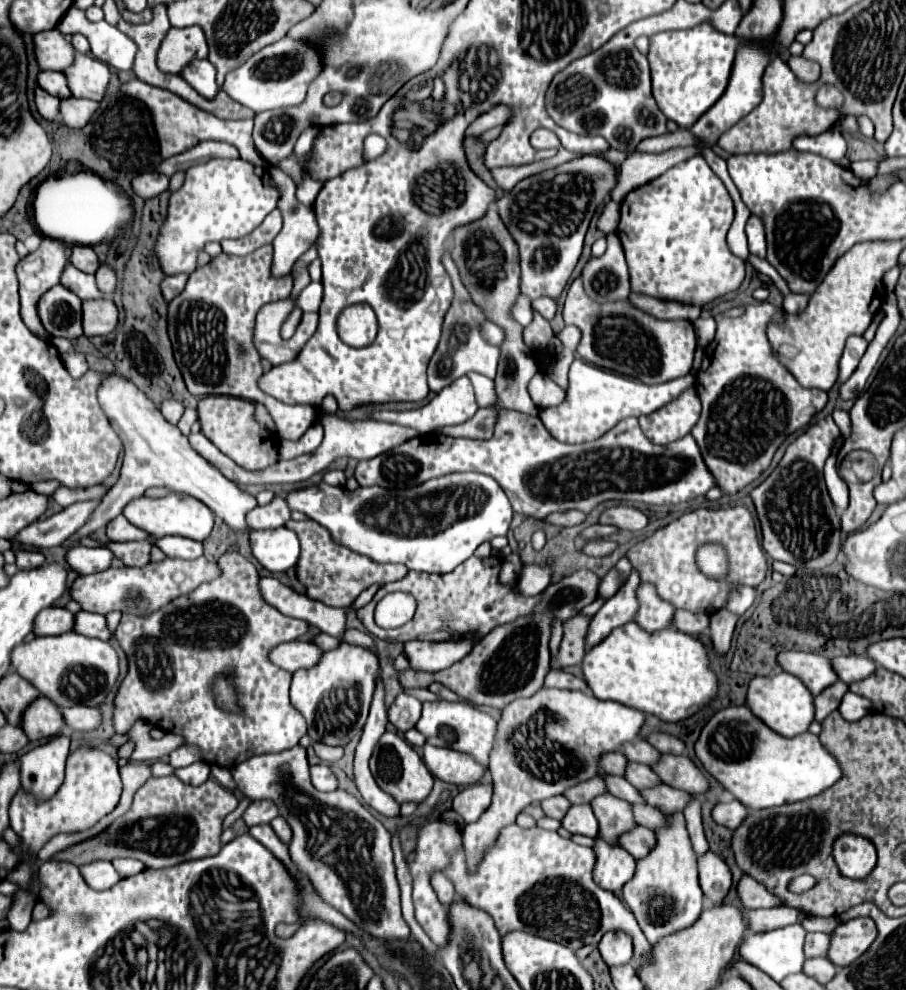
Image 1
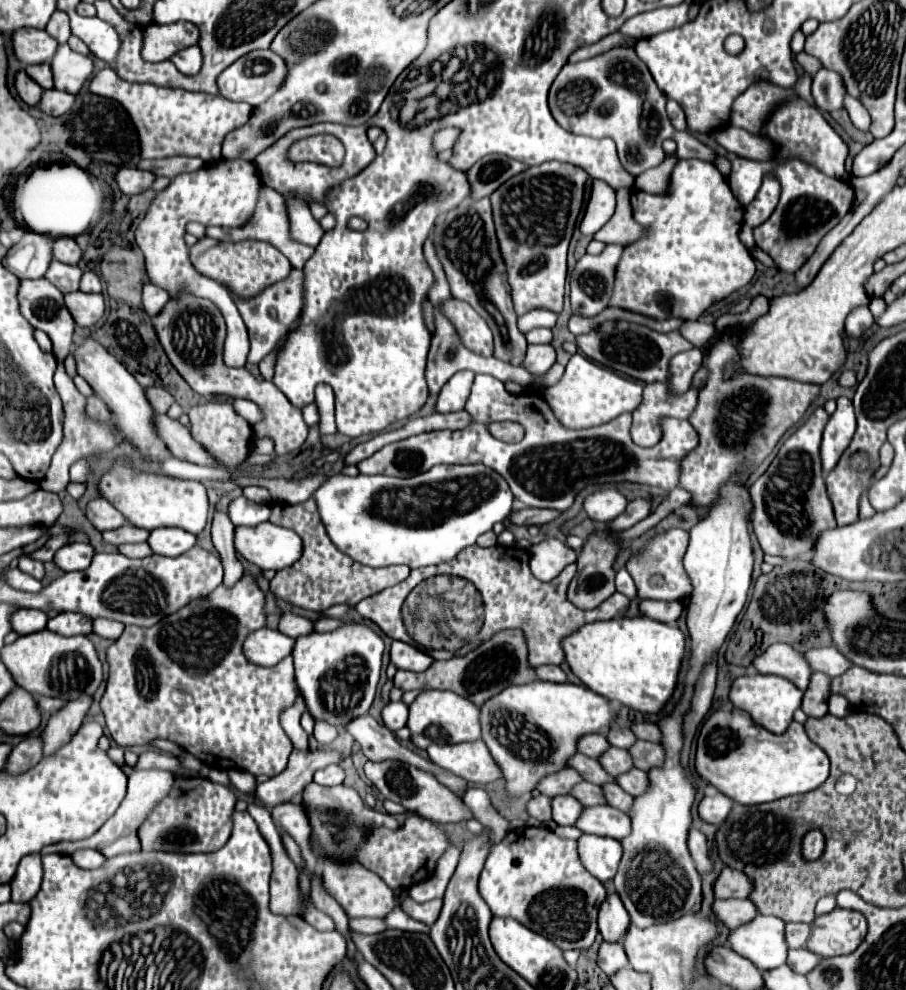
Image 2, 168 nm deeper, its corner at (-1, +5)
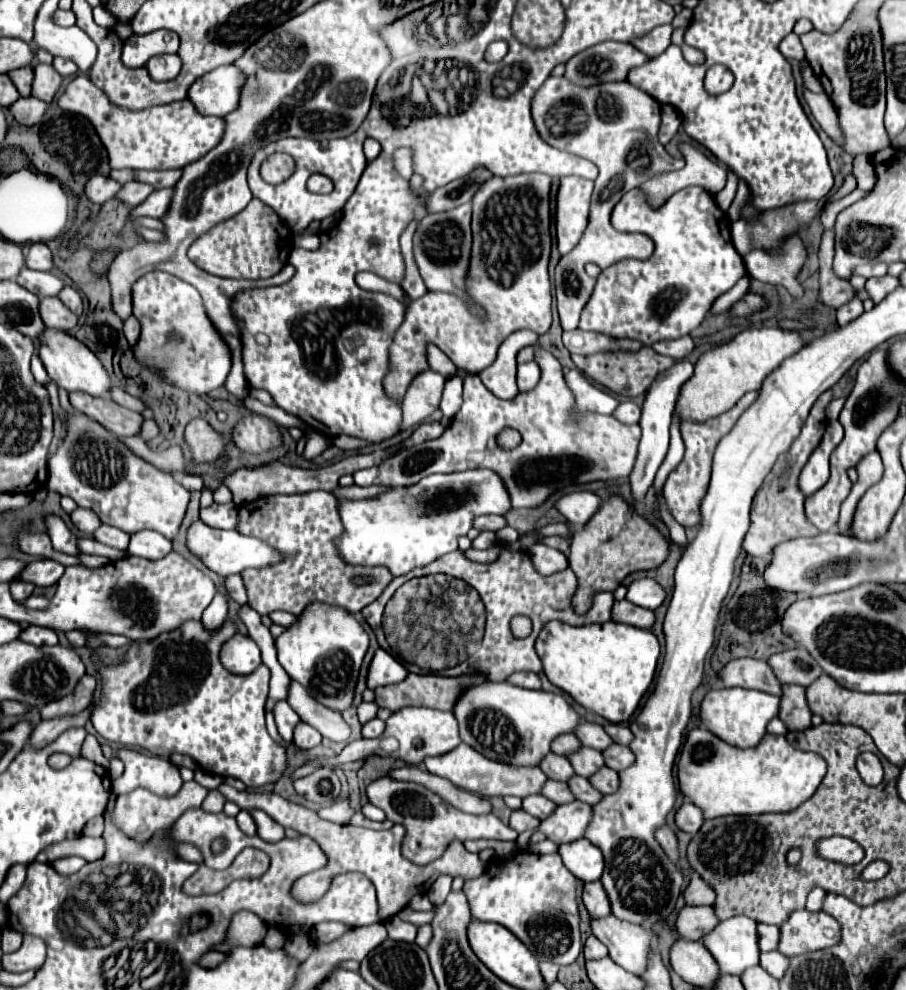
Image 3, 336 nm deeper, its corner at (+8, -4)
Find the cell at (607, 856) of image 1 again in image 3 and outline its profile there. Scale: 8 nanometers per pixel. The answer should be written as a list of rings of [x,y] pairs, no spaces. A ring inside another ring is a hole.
[[[588,839],[560,845],[560,855],[566,869],[570,869],[580,881],[592,883],[602,877],[604,871],[602,851],[596,845],[592,845]]]

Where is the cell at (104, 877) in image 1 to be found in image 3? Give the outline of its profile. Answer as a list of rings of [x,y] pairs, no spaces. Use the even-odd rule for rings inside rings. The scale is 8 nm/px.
[[[64,857],[52,863],[52,867],[60,873],[60,875],[72,875],[78,873],[82,867],[86,865],[86,861],[82,857]]]

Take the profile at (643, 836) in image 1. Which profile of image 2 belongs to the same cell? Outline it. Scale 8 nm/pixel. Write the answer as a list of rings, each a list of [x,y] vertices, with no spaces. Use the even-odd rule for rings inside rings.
[[[593,806],[583,810],[579,822],[575,822],[575,828],[579,828],[583,834],[597,834],[621,840],[631,832],[631,822],[627,814],[615,810],[613,806]]]

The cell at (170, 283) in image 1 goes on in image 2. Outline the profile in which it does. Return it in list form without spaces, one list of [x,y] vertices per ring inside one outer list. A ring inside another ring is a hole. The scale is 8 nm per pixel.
[[[151,282],[145,284],[145,292],[143,292],[143,308],[147,310],[147,314],[153,318],[153,314],[159,314],[163,310],[163,306],[169,302],[169,294],[157,286],[153,286]]]

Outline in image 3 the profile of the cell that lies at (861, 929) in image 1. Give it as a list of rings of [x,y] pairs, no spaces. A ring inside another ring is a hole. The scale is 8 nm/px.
[[[806,909],[790,915],[790,919],[782,923],[780,931],[782,943],[778,951],[786,957],[830,949],[838,945],[842,935],[842,927],[828,913],[824,911],[812,913]]]

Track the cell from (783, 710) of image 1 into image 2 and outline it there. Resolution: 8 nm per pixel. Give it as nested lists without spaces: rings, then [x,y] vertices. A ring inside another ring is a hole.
[[[755,674],[751,678],[741,676],[741,678],[733,680],[731,692],[729,692],[729,700],[731,700],[731,704],[735,708],[747,712],[753,720],[757,720],[757,724],[763,726],[765,730],[769,730],[773,734],[783,734],[787,730],[789,722],[793,720],[793,712],[801,706],[803,692],[795,684],[785,680],[785,678]]]

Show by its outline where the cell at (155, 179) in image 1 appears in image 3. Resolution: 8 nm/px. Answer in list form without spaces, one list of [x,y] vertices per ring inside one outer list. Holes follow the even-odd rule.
[[[94,175],[94,179],[90,179],[90,183],[86,183],[88,199],[98,205],[104,205],[106,201],[114,199],[120,189],[122,189],[122,183],[110,179],[110,177],[104,177],[104,175]]]

